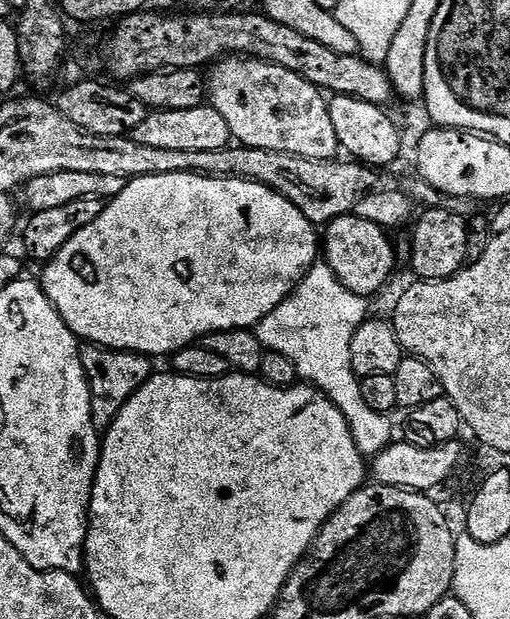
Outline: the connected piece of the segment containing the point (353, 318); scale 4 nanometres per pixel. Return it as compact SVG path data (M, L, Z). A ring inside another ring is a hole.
M318 262L299 281L297 289L283 303L275 306L275 310L271 310L271 314L267 314L265 320L257 324L255 331L259 342L265 345L268 351L282 352L285 357L291 358L291 362L295 362L298 377L304 383L320 389L339 406L339 410L347 418L347 426L355 438L355 446L361 451L362 456L372 458L394 443L395 436L393 436L392 419L371 410L371 406L363 402L361 382L351 366L351 338L355 330L359 330L361 323L370 315L369 308L365 304L368 304L366 297L351 294L351 290L347 290L347 286L339 282L335 270L329 268L325 262Z

